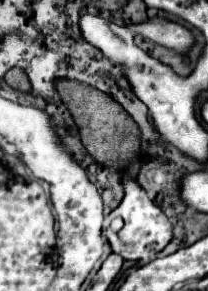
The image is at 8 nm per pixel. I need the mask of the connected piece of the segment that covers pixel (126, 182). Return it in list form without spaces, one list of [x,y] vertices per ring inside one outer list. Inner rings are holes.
[[[129,175],[121,177],[121,185],[123,185],[123,201],[119,203],[117,209],[113,209],[111,213],[104,218],[102,233],[107,237],[113,253],[131,259],[131,261],[151,261],[149,257],[157,255],[173,237],[171,233],[171,223],[165,217],[165,213],[147,197],[147,193],[143,191],[143,187],[131,179]]]

